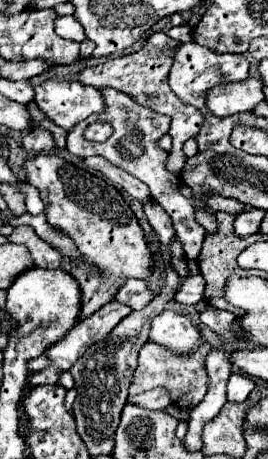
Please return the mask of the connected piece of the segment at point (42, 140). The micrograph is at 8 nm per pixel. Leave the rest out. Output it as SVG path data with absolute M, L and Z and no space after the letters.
M33 129L29 131L23 139L23 149L27 151L35 151L35 153L41 153L41 151L49 151L55 147L53 143L53 135L49 131L43 131L43 129Z

